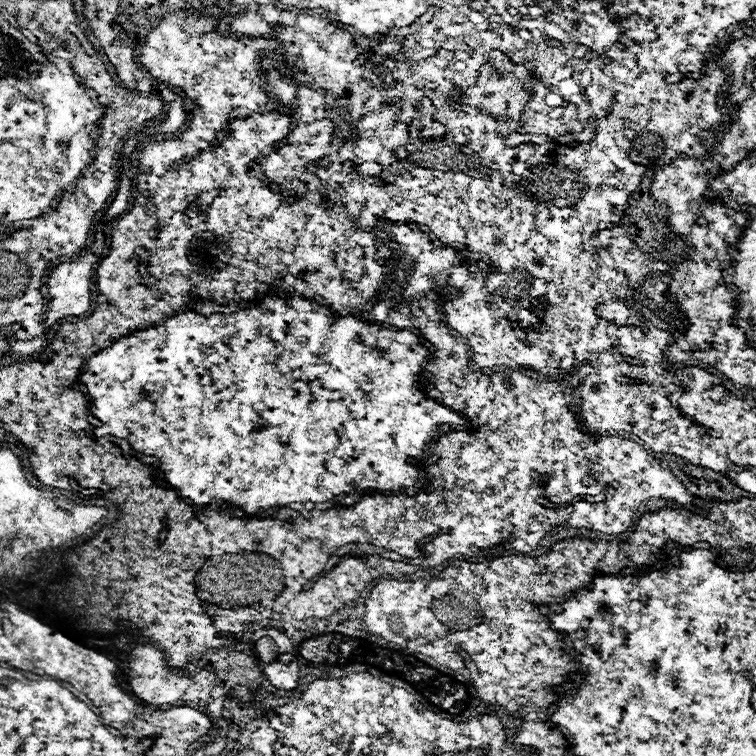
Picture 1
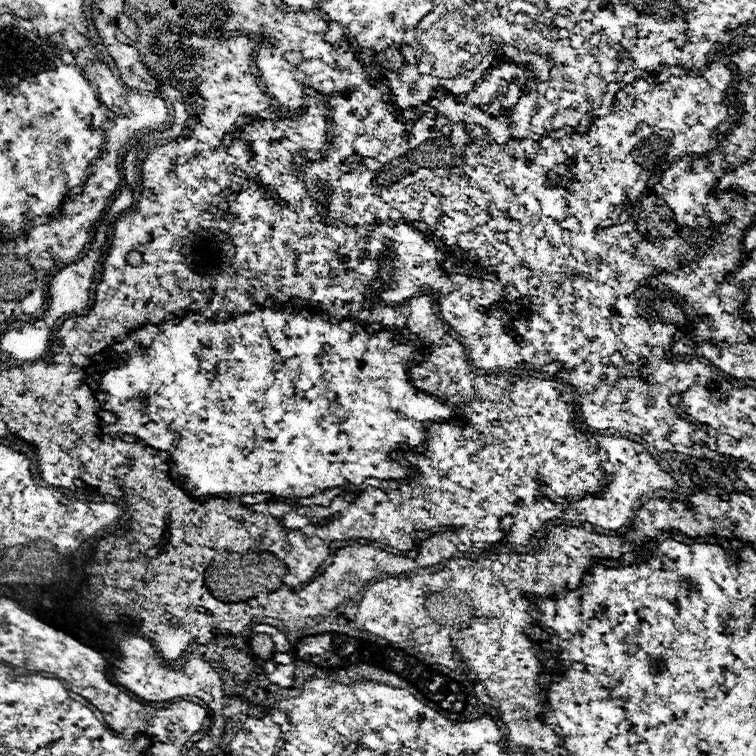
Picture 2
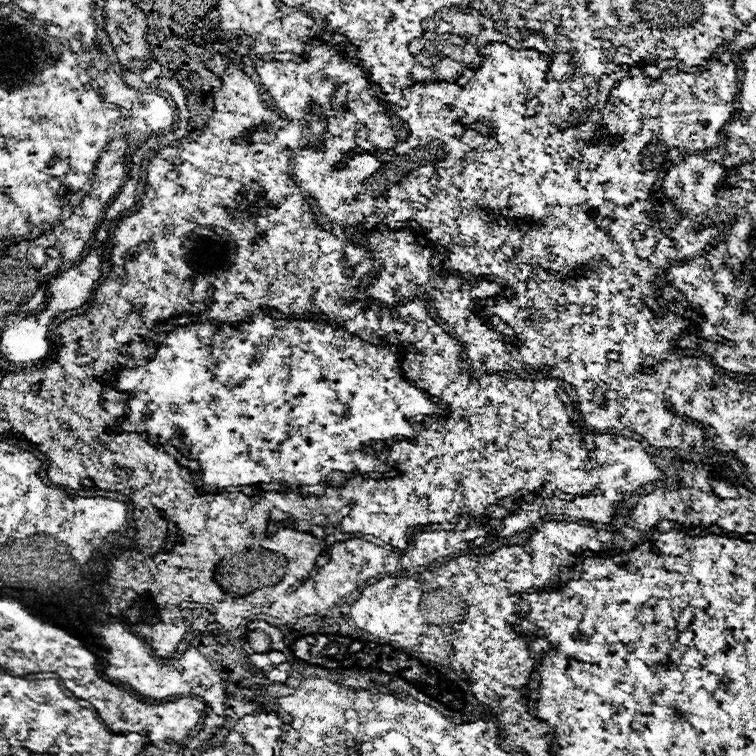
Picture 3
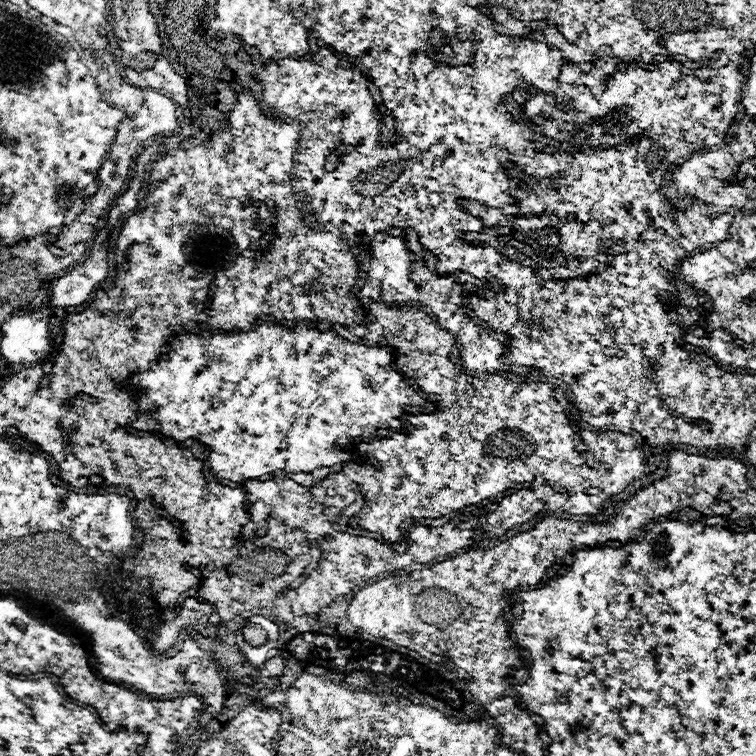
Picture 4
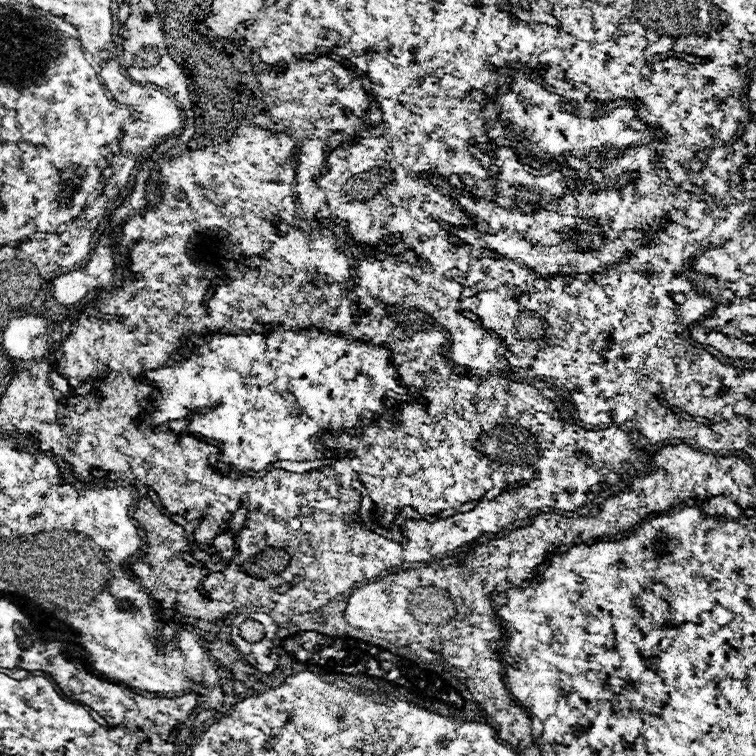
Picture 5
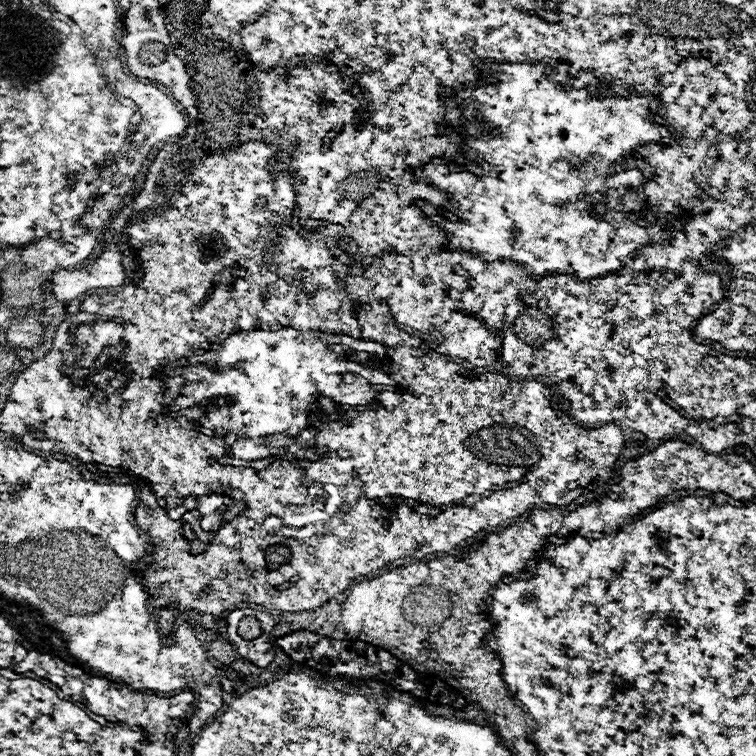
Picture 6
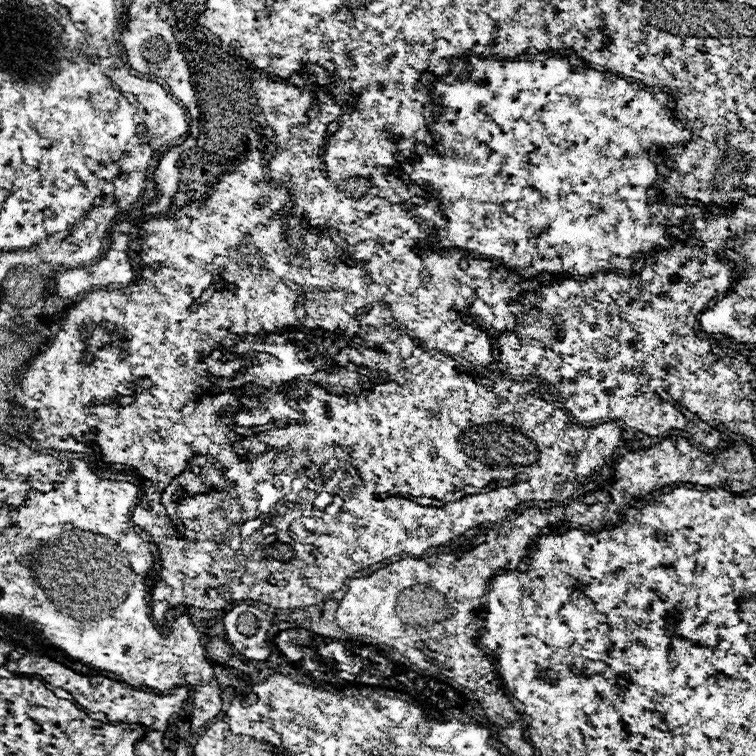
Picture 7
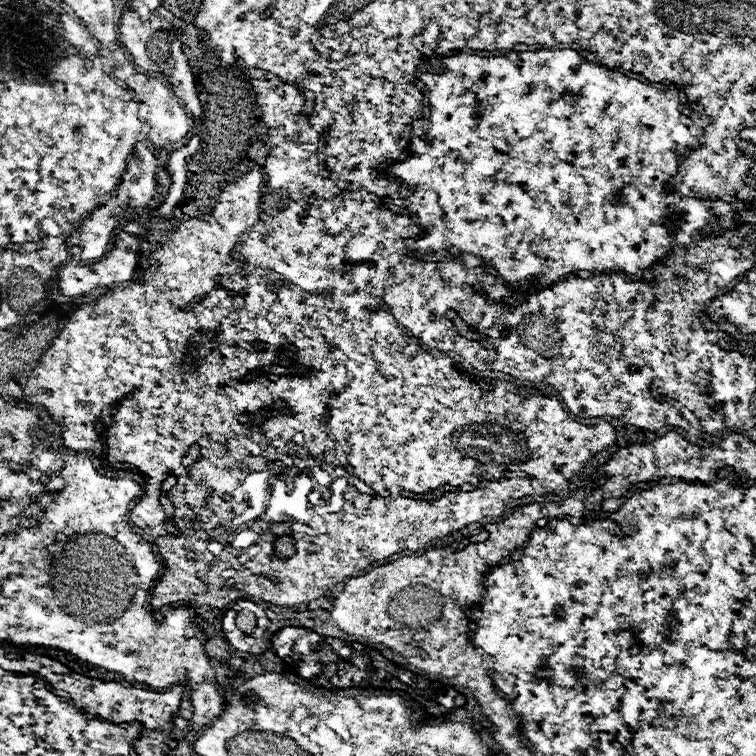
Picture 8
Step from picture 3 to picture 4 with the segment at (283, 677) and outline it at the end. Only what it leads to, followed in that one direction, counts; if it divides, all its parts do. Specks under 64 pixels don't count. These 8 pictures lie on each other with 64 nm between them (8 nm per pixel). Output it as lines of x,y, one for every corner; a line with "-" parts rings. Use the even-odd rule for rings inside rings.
274,658
274,660
268,660
264,666
260,666
258,670
262,672
262,676
268,676
268,678
274,678
274,676
282,676
284,674
284,660
282,658

